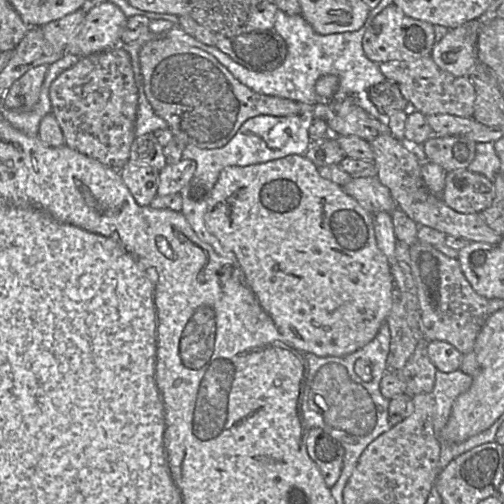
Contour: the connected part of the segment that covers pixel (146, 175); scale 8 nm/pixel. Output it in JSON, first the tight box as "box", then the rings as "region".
{"box":[118,162,159,206],"region":[[[133,162],[118,171],[138,205],[147,206],[156,197],[159,172]]]}

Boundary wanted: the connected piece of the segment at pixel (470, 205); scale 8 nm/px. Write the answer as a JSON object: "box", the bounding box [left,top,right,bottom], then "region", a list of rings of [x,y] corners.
{"box":[442,169,494,213],"region":[[[467,169],[447,172],[442,198],[453,210],[478,213],[488,208],[494,197],[494,181],[486,176]]]}

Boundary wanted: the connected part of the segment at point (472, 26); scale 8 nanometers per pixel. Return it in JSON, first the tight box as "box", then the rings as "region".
{"box":[431,19,479,76],"region":[[[478,19],[450,29],[432,49],[431,57],[436,65],[454,76],[468,76],[469,71],[478,62],[479,31]]]}

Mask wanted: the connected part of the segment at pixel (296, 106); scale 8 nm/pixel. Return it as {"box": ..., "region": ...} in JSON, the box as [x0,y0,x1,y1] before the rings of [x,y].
{"box":[139,39,359,149],"region":[[[172,39],[150,40],[143,44],[139,64],[143,93],[154,113],[165,120],[174,139],[201,149],[222,148],[244,122],[256,116],[311,114],[315,119],[325,120],[334,116],[334,106],[355,104],[359,100],[359,97],[349,96],[309,105],[259,94],[240,83],[212,55]]]}

